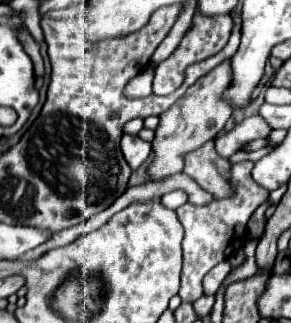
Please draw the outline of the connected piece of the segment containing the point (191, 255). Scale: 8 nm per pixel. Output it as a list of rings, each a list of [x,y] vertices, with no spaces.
[[[244,161],[244,163],[236,163],[232,167],[232,183],[236,187],[236,195],[226,199],[226,201],[218,201],[214,199],[210,205],[198,207],[192,203],[186,203],[182,207],[176,209],[176,215],[184,227],[184,241],[182,241],[182,251],[184,251],[184,267],[182,267],[182,277],[180,277],[180,291],[178,295],[182,297],[182,301],[186,303],[194,303],[198,297],[202,297],[202,277],[220,261],[228,259],[232,253],[236,253],[238,249],[244,247],[246,243],[246,223],[252,217],[252,213],[256,211],[258,205],[262,205],[270,191],[262,189],[250,175],[254,163],[252,161]]]

